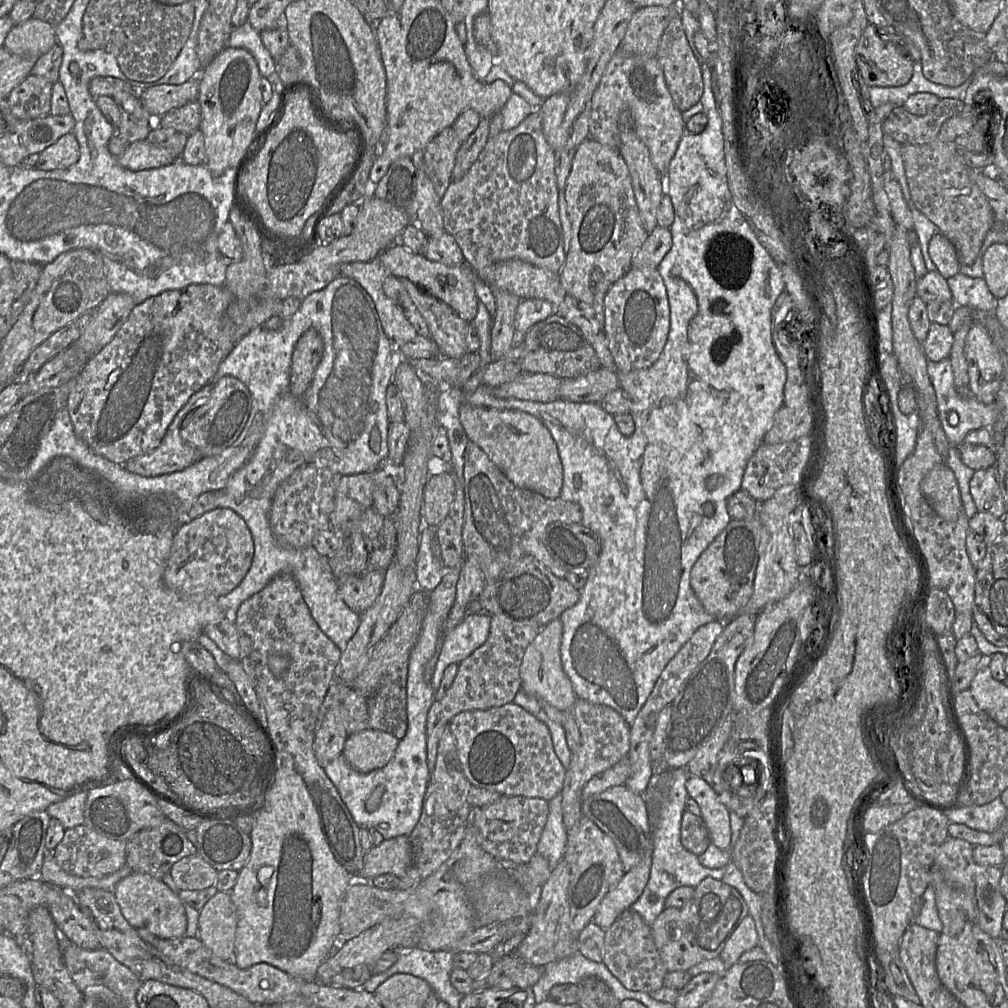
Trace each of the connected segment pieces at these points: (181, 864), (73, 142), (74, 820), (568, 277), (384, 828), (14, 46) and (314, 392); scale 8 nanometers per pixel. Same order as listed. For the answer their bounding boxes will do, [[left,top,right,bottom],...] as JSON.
[[170,854,218,890],[36,133,79,171],[46,791,88,829],[559,138,649,331],[324,613,444,839],[4,17,57,61],[217,275,404,651]]

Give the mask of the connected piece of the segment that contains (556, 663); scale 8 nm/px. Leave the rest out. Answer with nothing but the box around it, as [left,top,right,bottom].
[520,618,577,712]

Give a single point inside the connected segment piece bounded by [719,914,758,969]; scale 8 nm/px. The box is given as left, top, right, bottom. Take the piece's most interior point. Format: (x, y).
(744, 937)

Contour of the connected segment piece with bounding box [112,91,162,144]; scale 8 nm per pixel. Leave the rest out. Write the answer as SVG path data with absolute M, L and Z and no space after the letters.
M127 91L115 92L112 99L120 110L116 134L128 144L146 140L152 129L161 126L162 116L150 115L134 94Z

